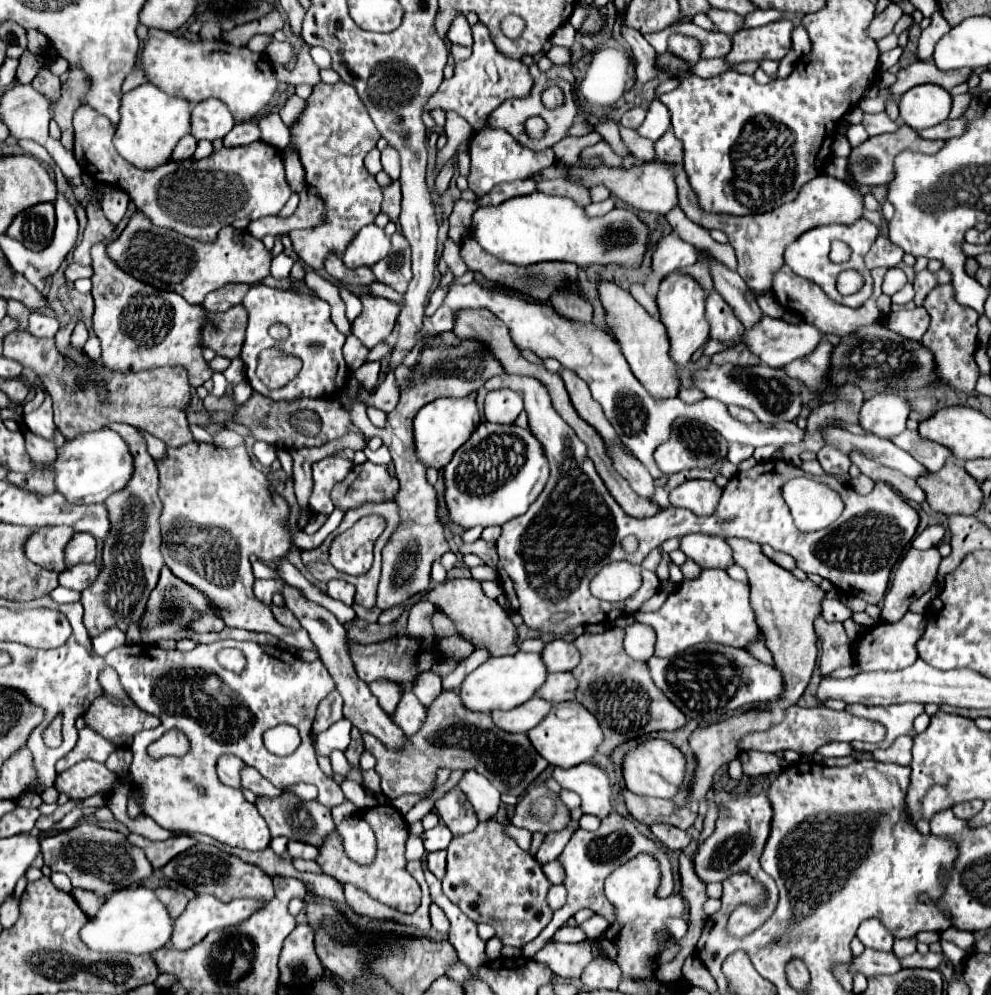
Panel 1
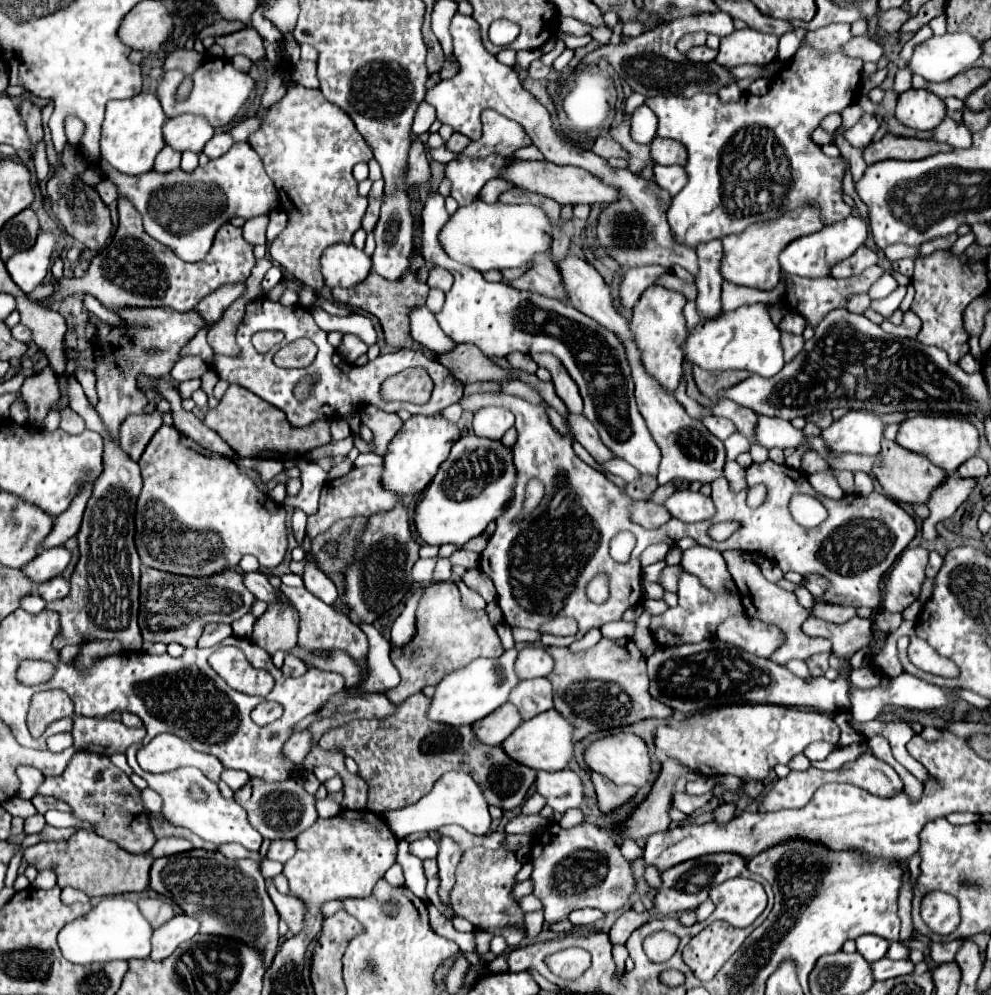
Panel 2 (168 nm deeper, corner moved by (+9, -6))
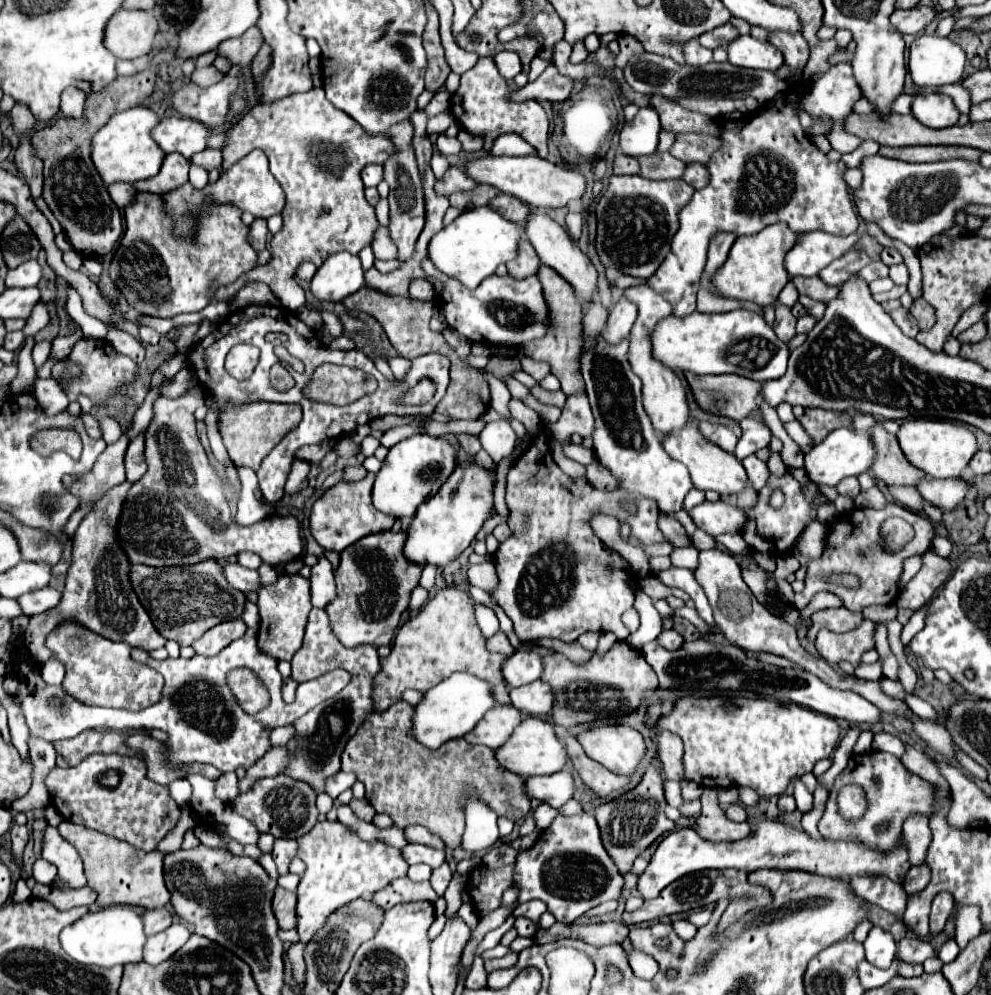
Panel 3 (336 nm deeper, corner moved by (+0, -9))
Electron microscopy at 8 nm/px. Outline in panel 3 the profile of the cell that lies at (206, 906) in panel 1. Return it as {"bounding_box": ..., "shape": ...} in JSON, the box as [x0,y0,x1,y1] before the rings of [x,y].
{"bounding_box":[144,924,190,964],"shape":[[[172,924],[164,932],[154,934],[144,944],[144,962],[160,964],[168,960],[180,946],[190,938],[190,932],[184,924]]]}

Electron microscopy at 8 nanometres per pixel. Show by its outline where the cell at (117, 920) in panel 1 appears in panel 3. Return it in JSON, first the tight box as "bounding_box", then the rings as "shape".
{"bounding_box":[60,906,146,968],"shape":[[[108,906],[104,910],[90,912],[60,932],[60,944],[64,952],[68,952],[68,956],[72,956],[76,962],[84,966],[92,964],[100,968],[140,962],[144,942],[146,942],[144,924],[140,914],[136,914],[132,906]]]}

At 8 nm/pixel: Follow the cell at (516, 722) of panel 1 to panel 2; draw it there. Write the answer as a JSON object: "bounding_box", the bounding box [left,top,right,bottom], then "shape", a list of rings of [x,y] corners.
{"bounding_box":[473,703,523,745],"shape":[[[505,703],[503,707],[499,707],[499,711],[487,715],[487,719],[481,719],[473,727],[479,741],[487,745],[501,745],[521,723],[523,717],[517,707],[513,703]]]}

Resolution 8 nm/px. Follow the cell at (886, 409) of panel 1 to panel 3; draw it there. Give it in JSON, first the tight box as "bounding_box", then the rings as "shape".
{"bounding_box":[804,428,876,486],"shape":[[[838,428],[838,430],[830,432],[820,444],[816,444],[814,448],[810,448],[804,454],[804,470],[806,470],[806,476],[814,484],[836,486],[842,478],[858,476],[858,474],[866,472],[872,466],[874,454],[876,452],[874,452],[874,446],[872,446],[868,432],[854,432],[848,428]]]}

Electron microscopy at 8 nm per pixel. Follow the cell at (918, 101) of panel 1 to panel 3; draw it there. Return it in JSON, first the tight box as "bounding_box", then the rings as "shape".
{"bounding_box":[912,92,960,128],"shape":[[[936,92],[914,96],[912,112],[928,128],[948,128],[954,126],[960,118],[960,112],[954,106],[952,98]]]}

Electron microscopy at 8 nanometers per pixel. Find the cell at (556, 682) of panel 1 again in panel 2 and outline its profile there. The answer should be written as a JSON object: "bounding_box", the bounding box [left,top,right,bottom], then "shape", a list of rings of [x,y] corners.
{"bounding_box":[511,679,553,719],"shape":[[[549,679],[521,681],[511,693],[511,703],[519,709],[523,719],[531,719],[553,707],[553,691]]]}

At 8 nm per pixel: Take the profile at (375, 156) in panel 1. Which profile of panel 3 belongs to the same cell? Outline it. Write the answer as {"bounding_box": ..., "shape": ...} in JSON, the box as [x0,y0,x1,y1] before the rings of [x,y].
{"bounding_box":[362,164,382,186],"shape":[[[368,164],[362,170],[364,186],[378,186],[382,182],[382,166],[380,164]]]}

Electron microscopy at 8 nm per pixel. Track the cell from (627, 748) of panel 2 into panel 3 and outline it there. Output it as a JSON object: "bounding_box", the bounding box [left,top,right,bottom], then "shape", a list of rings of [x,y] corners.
{"bounding_box":[576,726,646,776],"shape":[[[598,726],[576,738],[584,752],[614,774],[630,776],[646,752],[644,738],[630,726]]]}

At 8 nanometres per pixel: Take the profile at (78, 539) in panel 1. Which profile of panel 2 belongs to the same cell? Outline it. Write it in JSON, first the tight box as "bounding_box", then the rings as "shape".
{"bounding_box":[23,547,71,583],"shape":[[[51,547],[45,549],[39,559],[33,559],[23,571],[29,579],[35,579],[35,583],[45,583],[65,571],[65,567],[71,561],[71,551],[67,547]]]}

